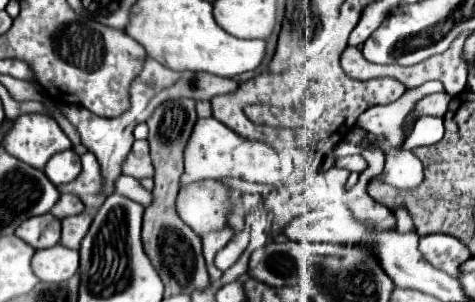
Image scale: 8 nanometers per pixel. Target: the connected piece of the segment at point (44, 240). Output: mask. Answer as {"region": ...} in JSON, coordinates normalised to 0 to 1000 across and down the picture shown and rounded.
{"region":[[[101,705],[93,719],[63,719],[59,732],[51,732],[51,745],[42,745],[42,758],[34,758],[34,778],[72,825],[114,818],[118,805],[126,805],[131,732]]]}

